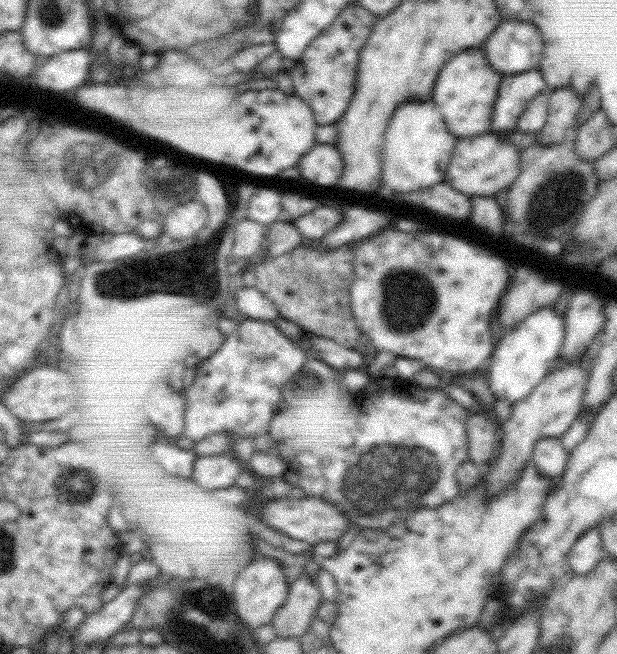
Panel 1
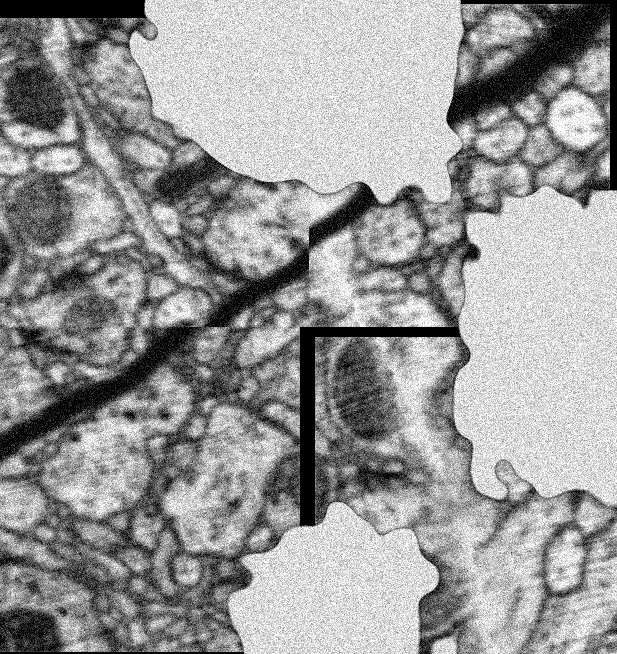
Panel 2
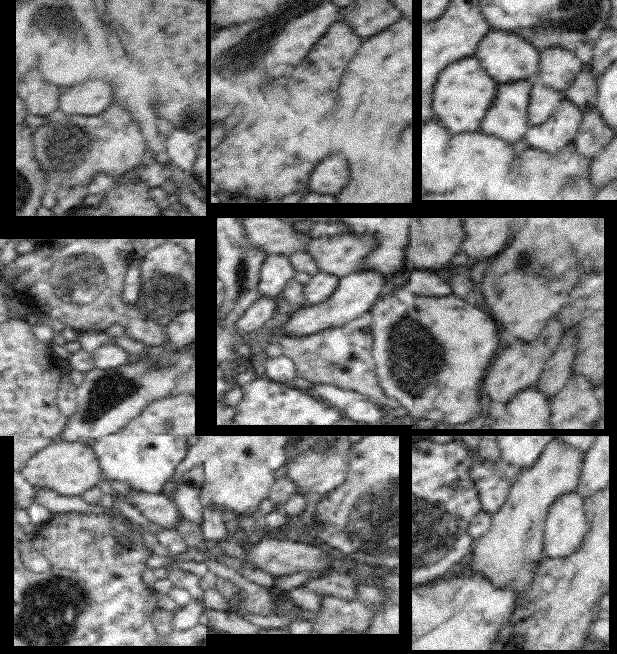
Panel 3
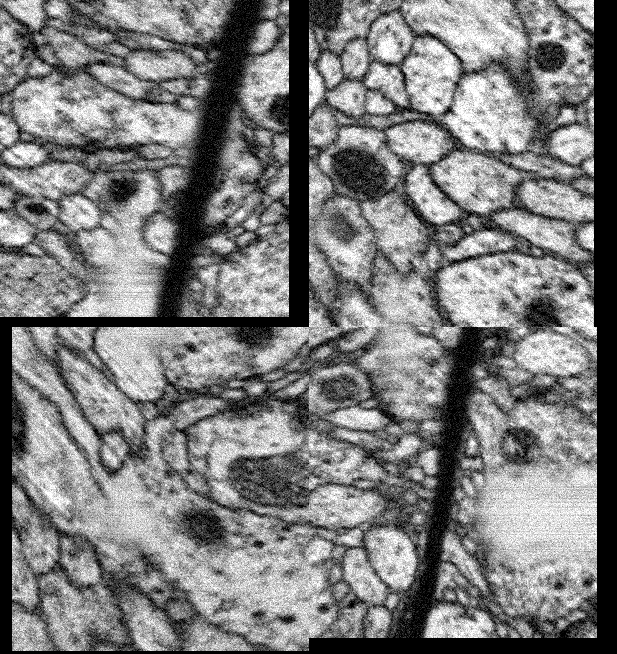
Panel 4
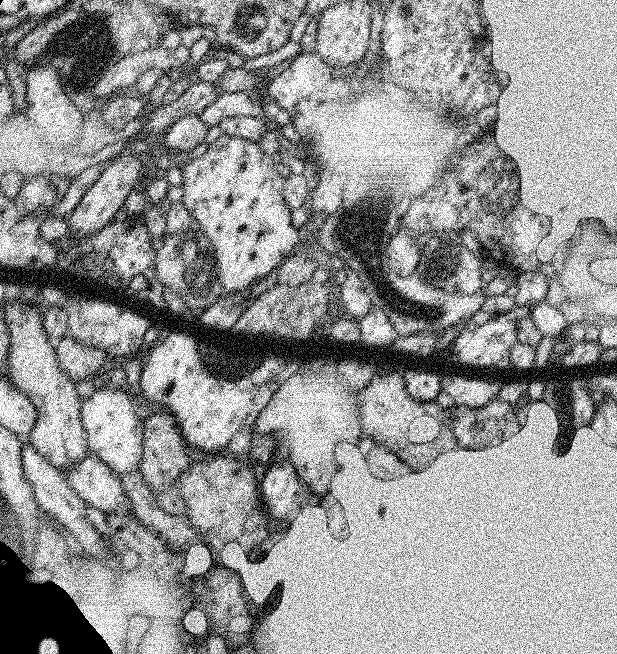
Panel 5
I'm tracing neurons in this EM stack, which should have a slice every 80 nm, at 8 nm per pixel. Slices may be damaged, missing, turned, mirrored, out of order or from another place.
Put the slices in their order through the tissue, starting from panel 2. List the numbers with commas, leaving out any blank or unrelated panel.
2, 3, 5, 1, 4

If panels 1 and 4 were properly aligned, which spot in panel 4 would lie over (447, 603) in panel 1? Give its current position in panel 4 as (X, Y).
(244, 607)

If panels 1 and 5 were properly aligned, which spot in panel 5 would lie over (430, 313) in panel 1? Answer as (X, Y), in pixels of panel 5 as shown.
(209, 360)

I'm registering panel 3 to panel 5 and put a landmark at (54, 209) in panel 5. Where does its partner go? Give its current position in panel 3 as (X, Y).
(340, 595)

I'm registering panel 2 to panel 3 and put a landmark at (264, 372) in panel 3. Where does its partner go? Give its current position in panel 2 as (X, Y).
(231, 395)

